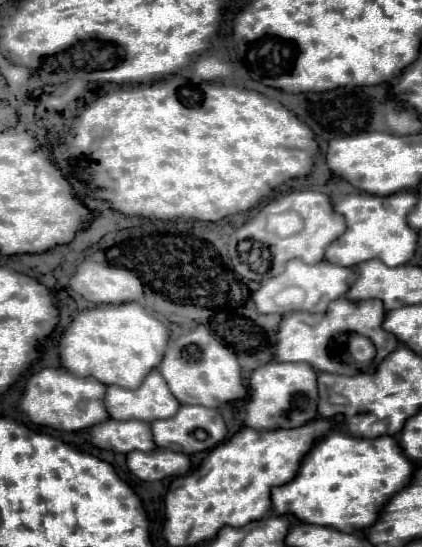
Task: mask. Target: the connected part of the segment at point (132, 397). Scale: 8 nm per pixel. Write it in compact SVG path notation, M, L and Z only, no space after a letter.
M152 370L140 388L126 390L120 386L108 386L106 408L114 420L142 420L154 422L154 418L170 418L178 410L180 402L170 394L160 370Z

